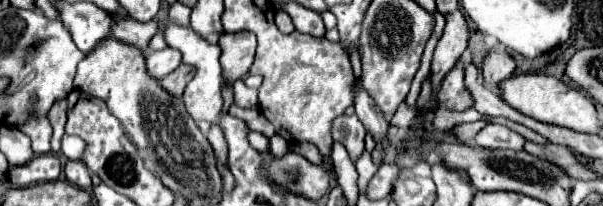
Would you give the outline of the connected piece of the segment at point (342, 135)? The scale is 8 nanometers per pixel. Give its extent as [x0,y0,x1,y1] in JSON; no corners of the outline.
[333,114,367,162]

